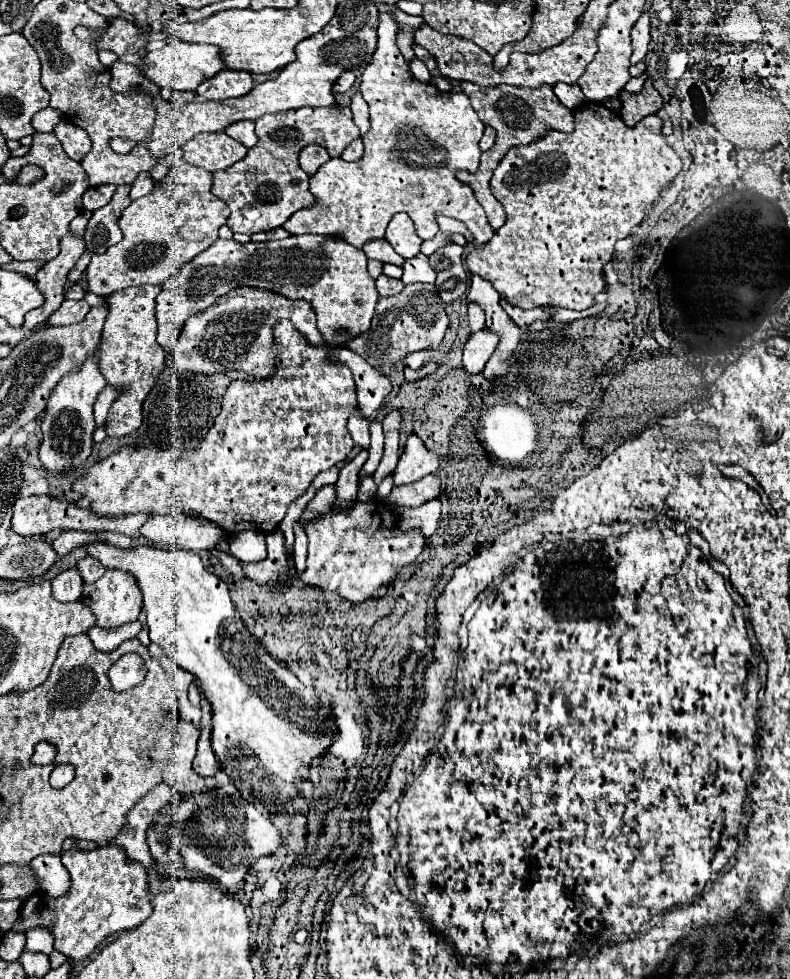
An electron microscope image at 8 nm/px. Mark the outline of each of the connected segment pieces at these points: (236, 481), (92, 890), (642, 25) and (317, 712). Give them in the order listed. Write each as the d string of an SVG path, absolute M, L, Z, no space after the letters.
M279 322L279 326L275 326L275 350L279 350L279 370L275 370L273 378L261 378L261 380L233 380L223 396L223 408L221 414L215 418L215 424L211 426L211 430L207 432L207 436L195 446L195 448L157 448L157 446L147 446L147 448L133 448L133 446L125 446L117 452L113 452L111 456L107 456L105 460L97 462L93 468L89 468L89 472L85 474L85 478L75 482L75 490L83 496L89 496L91 500L91 510L95 510L95 514L99 516L123 516L123 514L139 514L139 512L147 512L147 514L187 514L187 516L197 516L197 518L205 518L209 522L219 524L229 536L243 532L243 530L259 530L263 534L273 532L279 528L281 520L287 514L287 508L293 500L297 500L299 496L303 496L309 488L309 484L313 482L313 478L321 472L327 470L331 466L337 466L341 462L347 460L347 456L351 454L355 442L347 430L347 418L351 416L351 410L357 408L357 398L355 398L355 382L351 376L351 370L347 366L339 366L337 362L327 360L327 346L311 346L303 334L299 334L299 330L295 330L293 322Z
M112 843L91 851L72 849L61 854L61 862L71 876L71 890L67 892L67 896L51 898L51 896L45 896L45 892L33 894L23 904L21 916L15 922L13 932L27 932L37 926L47 928L55 936L57 952L61 952L69 960L85 960L89 954L97 950L101 942L105 942L107 936L123 930L133 930L135 926L143 924L151 916L151 894L149 894L147 870L137 862L131 862L122 846Z
M643 12L631 30L631 44L633 48L633 54L631 56L632 65L641 62L645 58L647 50L649 50L647 48L649 46L649 22L651 22L649 14Z
M87 544L85 546L85 550L87 550L87 556L91 556L91 558L97 558L105 568L113 568L113 570L123 570L123 572L129 572L135 580L137 580L137 584L141 586L141 592L143 592L143 608L145 608L145 614L147 614L147 626L149 626L149 630L151 630L151 643L148 646L149 652L153 658L156 659L156 650L159 650L159 646L171 656L171 658L175 658L177 662L179 662L179 666L181 668L185 668L187 672L191 672L195 678L199 678L199 682L201 682L201 690L203 690L203 694L205 694L205 698L209 700L209 704L211 704L211 710L213 710L213 748L211 748L211 730L201 730L201 738L199 738L199 746L197 746L197 754L195 754L195 760L193 760L193 770L199 774L199 776L203 776L203 778L207 778L207 776L215 776L217 772L219 772L219 764L221 764L221 768L229 774L229 778L235 782L235 786L237 786L237 790L241 792L241 796L247 800L247 802L251 802L251 804L263 804L271 814L287 814L287 812L291 812L291 802L301 794L301 788L299 788L299 782L303 780L301 776L299 776L299 768L301 766L311 766L311 762L315 760L315 758L323 758L325 754L327 754L327 750L331 748L331 740L333 740L333 736L335 736L335 732L337 732L337 724L335 724L335 716L333 716L333 708L331 708L331 702L327 700L327 680L329 680L329 676L325 676L325 690L323 690L323 694L319 692L319 694L315 694L315 680L313 678L309 678L309 680L301 680L297 674L293 674L293 672L289 672L287 670L287 664L279 664L275 658L271 658L269 654L261 654L261 652L255 652L255 644L251 644L251 638L249 638L249 642L245 640L245 628L243 628L243 622L241 622L241 618L237 616L237 612L235 612L235 606L233 606L233 602L231 602L231 596L229 596L229 588L227 588L227 584L221 580L221 578L217 578L205 564L203 564L203 560L201 560L201 556L197 554L197 552L191 552L191 550L159 550L159 548L153 548L153 546L137 546L137 548L129 548L129 550L123 550L123 548L119 548L117 546L112 546L111 544Z

